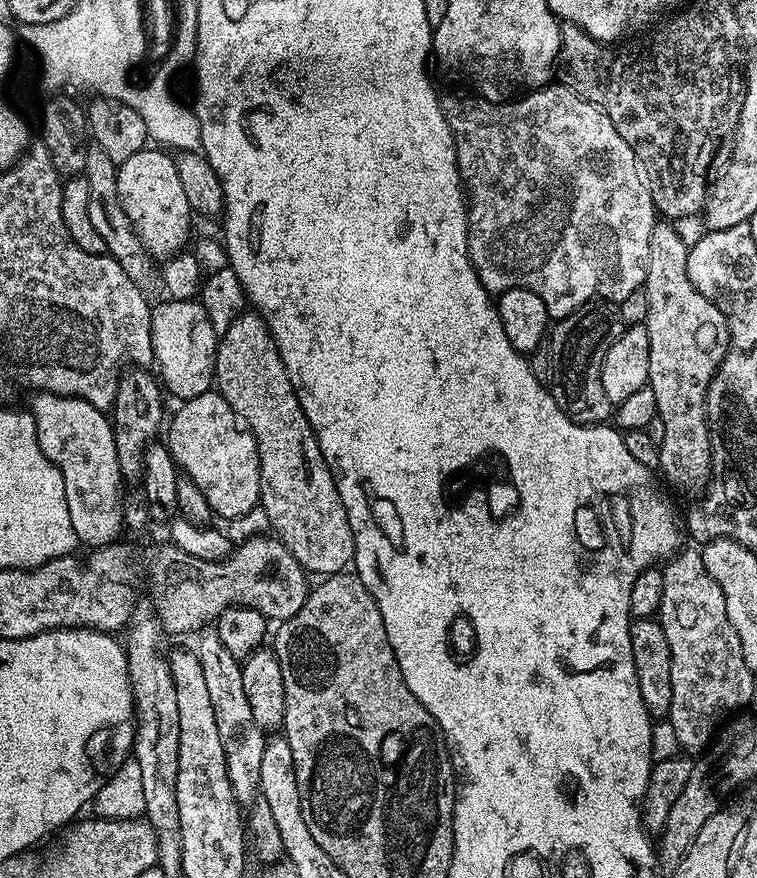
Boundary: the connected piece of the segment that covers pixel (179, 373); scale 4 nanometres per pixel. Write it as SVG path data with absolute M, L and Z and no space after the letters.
M165 299L151 314L151 350L158 376L165 388L183 402L211 391L215 377L218 335L203 304L195 300Z

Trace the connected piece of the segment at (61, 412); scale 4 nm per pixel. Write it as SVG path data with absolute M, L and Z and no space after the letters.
M36 392L33 397L30 411L34 418L38 446L42 450L42 454L46 454L46 458L50 458L50 462L54 462L54 466L58 466L58 474L62 474L62 490L66 490L66 507L70 510L70 526L74 526L74 534L76 535L77 541L79 541L85 549L106 548L115 545L117 543L116 535L120 532L120 520L122 524L119 492L120 484L122 485L122 477L120 475L120 467L118 466L118 450L114 446L114 430L112 429L111 419L106 415L105 409L90 406L90 402L86 402L77 396L59 396L53 392Z

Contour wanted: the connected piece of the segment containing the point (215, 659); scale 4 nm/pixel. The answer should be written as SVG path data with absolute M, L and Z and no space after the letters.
M204 630L199 636L200 641L194 645L194 651L201 663L202 675L206 678L210 706L214 708L214 722L218 724L218 738L222 740L222 754L226 758L226 774L230 778L237 804L248 806L257 799L260 791L262 750L266 743L266 734L258 726L258 722L254 722L254 714L250 714L250 702L246 702L246 694L242 691L241 661L230 654L226 646L222 646L222 638L218 638L216 631Z

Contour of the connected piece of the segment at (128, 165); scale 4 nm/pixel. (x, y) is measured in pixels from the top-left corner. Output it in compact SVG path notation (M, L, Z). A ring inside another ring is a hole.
M146 146L138 154L130 154L130 158L121 162L116 173L118 174L120 205L122 210L126 212L126 218L134 226L144 249L153 258L164 258L169 254L181 251L187 245L184 243L188 240L188 227L191 226L192 220L194 221L194 213L192 207L186 202L186 193L182 191L182 178L176 169L175 159L159 147Z

